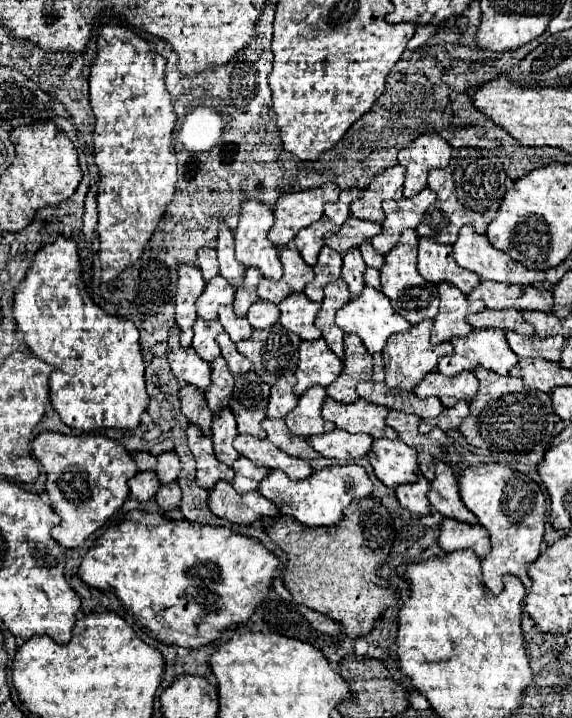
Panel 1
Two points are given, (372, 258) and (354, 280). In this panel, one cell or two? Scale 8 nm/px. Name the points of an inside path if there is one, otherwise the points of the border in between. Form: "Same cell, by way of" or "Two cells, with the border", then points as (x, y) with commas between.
Two cells, with the border (358, 248), (361, 251), (363, 260), (365, 261), (365, 264), (368, 267)

